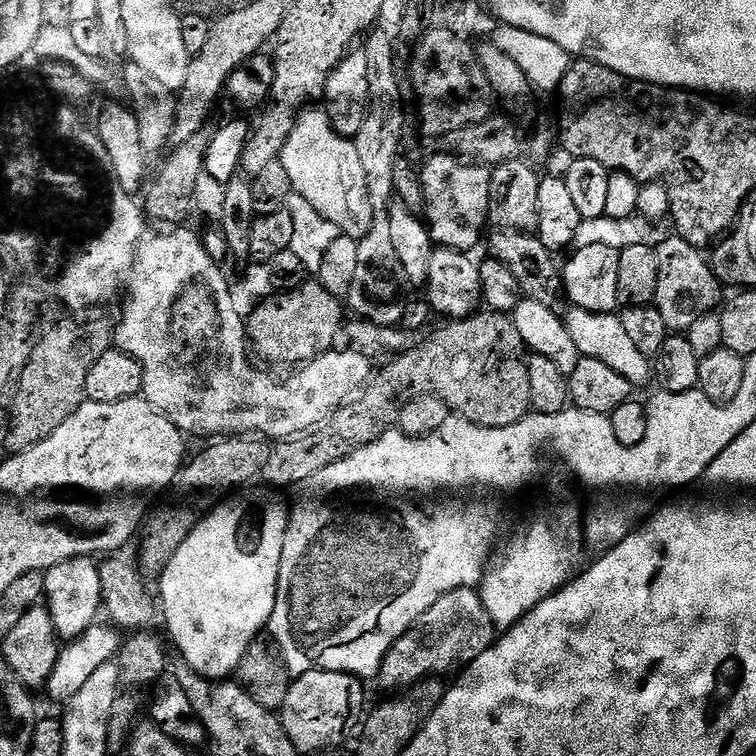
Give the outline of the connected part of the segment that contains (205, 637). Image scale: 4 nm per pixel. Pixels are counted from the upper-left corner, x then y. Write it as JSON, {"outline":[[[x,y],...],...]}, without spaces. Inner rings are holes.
{"outline":[[[268,496],[231,500],[221,503],[205,515],[186,542],[178,546],[178,554],[170,558],[170,566],[166,566],[163,576],[158,580],[158,584],[164,587],[162,620],[168,623],[168,632],[177,650],[184,655],[181,656],[183,663],[199,675],[216,681],[231,677],[239,669],[246,650],[267,629],[274,614],[282,546],[290,515],[286,504],[284,508],[282,501],[271,500]]]}

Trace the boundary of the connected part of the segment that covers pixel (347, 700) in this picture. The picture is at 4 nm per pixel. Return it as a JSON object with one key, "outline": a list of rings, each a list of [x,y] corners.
{"outline":[[[310,670],[295,677],[289,683],[286,702],[278,709],[278,717],[301,754],[324,752],[327,748],[336,748],[348,736],[352,727],[361,723],[365,715],[365,681],[349,672],[331,672],[330,670]]]}

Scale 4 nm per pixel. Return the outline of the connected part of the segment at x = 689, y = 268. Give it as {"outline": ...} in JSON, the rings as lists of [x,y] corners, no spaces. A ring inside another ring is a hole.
{"outline":[[[669,234],[661,244],[655,245],[655,249],[658,258],[658,290],[654,301],[655,308],[662,314],[662,319],[669,330],[687,330],[690,326],[694,326],[694,322],[698,322],[698,318],[709,315],[715,309],[712,307],[716,303],[717,305],[721,303],[722,285],[712,273],[709,257],[701,249],[690,246],[690,242],[686,242],[680,236]]]}

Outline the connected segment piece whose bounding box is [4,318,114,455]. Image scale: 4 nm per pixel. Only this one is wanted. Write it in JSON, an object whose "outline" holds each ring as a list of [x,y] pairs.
{"outline":[[[57,319],[56,323],[42,332],[42,338],[36,340],[34,352],[30,356],[30,362],[22,372],[16,389],[13,391],[8,418],[8,430],[4,438],[4,446],[9,455],[16,455],[44,441],[70,418],[86,402],[86,377],[90,375],[90,366],[102,358],[102,354],[113,351],[114,348],[114,324],[108,320],[64,320]]]}

